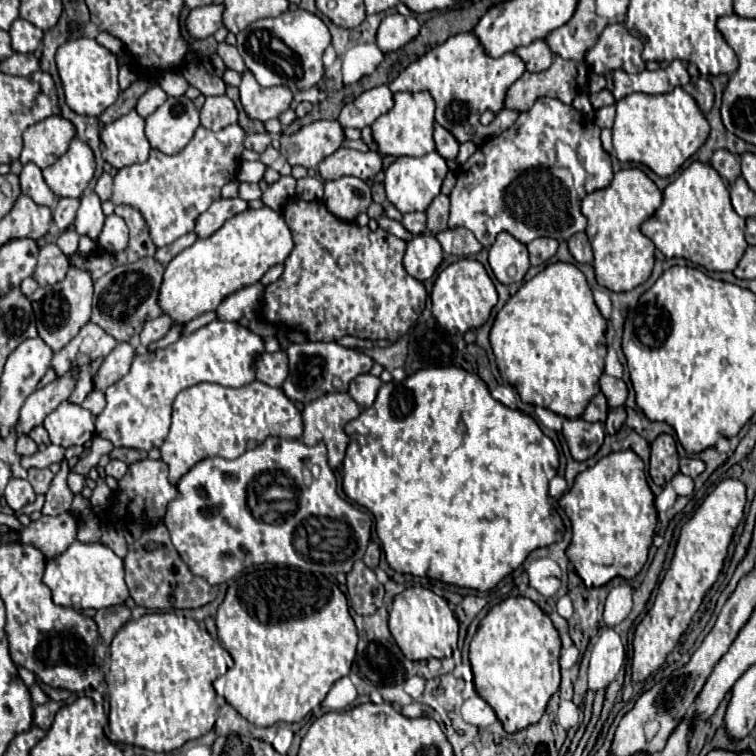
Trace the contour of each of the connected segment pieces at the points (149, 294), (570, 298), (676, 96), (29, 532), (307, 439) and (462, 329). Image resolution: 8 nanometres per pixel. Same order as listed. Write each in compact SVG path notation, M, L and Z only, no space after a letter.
M142 257L128 265L118 265L94 283L94 303L92 303L92 323L102 327L116 341L130 341L146 319L156 319L164 311L160 309L160 285L164 267L154 257Z
M568 263L546 265L536 277L526 281L516 295L512 295L506 305L498 311L492 331L490 343L496 357L498 371L504 381L508 381L520 395L522 403L546 407L556 415L566 419L582 417L590 399L600 393L598 379L604 371L606 357L606 319L600 315L592 291L586 283L586 277L580 269Z
M676 87L666 95L632 93L620 99L612 127L612 144L620 163L646 165L658 177L670 177L704 145L709 133L710 125L694 99L682 87Z
M62 513L56 517L42 515L38 521L30 521L30 525L20 531L20 541L38 547L46 559L60 555L70 547L76 539L78 521L72 513Z
M324 393L316 401L310 401L304 405L302 421L304 421L304 433L302 441L306 445L314 445L318 441L324 441L328 447L328 463L332 469L336 469L346 453L346 445L350 437L344 435L344 425L360 415L360 407L354 403L354 399L348 393Z
M462 259L440 271L430 299L432 299L432 313L434 313L436 321L440 323L440 327L450 331L452 335L462 337L466 331L478 329L488 321L488 317L498 301L498 293L494 289L492 279L486 273L486 269L478 261Z

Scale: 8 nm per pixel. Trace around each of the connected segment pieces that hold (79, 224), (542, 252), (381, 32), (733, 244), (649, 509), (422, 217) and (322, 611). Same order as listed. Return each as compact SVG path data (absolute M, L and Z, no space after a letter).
M96 193L80 197L80 209L74 221L78 235L88 235L92 241L98 241L104 227L104 213Z
M542 237L542 239L530 241L526 247L528 247L528 253L530 253L530 263L534 267L540 267L540 265L546 265L550 261L550 257L556 253L558 241Z
M392 13L386 15L378 27L378 35L376 35L376 43L378 47L388 53L388 51L396 51L402 45L406 45L408 41L412 41L420 31L420 23L416 21L416 17L404 17L400 13Z
M694 161L676 181L664 189L662 207L642 225L642 233L652 239L666 257L682 257L708 271L734 271L748 243L744 239L746 220L732 207L728 187L708 165Z
M620 451L602 457L594 467L576 475L576 481L566 495L560 497L560 507L572 523L572 541L566 549L570 563L584 581L586 587L602 587L616 577L634 579L648 559L648 549L656 531L656 509L654 495L646 481L642 459L634 451Z
M406 213L404 219L402 219L402 225L408 231L420 235L420 233L426 231L426 213Z
M272 565L270 569L252 569L248 573L242 573L234 579L234 583L228 587L226 597L222 601L222 605L218 607L218 615L216 615L216 627L218 627L218 641L220 645L232 655L234 659L234 667L228 669L226 673L226 691L224 697L226 701L244 717L248 719L252 725L256 727L270 727L274 723L296 723L302 721L316 705L320 705L326 697L326 693L330 691L330 687L334 685L334 681L338 681L340 677L350 673L352 661L356 657L356 643L358 643L358 633L356 633L356 625L350 617L348 611L348 601L346 595L338 589L338 583L326 579L320 573L306 573L294 567L282 567L282 565Z

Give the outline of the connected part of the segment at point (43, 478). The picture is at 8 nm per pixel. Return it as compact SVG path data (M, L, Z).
M28 469L28 481L34 487L36 493L46 493L52 481L52 471L50 469Z

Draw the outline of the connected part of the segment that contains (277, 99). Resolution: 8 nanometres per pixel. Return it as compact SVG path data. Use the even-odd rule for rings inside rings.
M250 71L242 75L240 101L244 113L250 119L268 121L280 117L292 103L292 91L288 87L260 87Z

